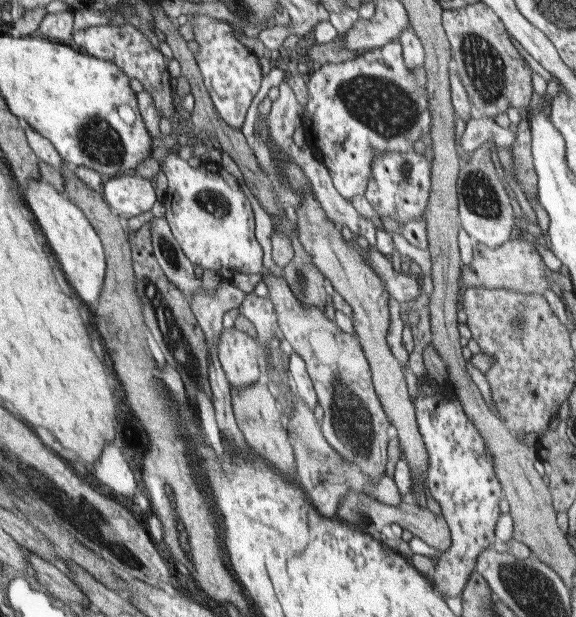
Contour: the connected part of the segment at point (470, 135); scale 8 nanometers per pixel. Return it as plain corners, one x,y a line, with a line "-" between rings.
472,117
466,122
466,129
460,137
460,145
462,150
471,154
486,141
494,142
497,147
510,147
516,139
518,139
517,133
499,127
495,121

